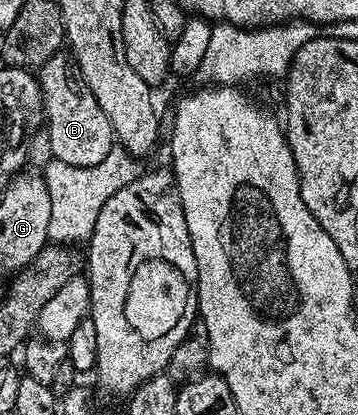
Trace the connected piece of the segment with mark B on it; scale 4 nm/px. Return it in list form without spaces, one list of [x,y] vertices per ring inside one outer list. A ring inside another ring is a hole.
[[[63,55],[50,57],[37,71],[39,89],[43,93],[43,112],[45,128],[49,135],[49,147],[53,147],[54,160],[69,163],[73,167],[93,167],[101,163],[101,159],[105,159],[105,155],[109,155],[111,150],[116,148],[115,132],[109,123],[109,115],[101,111],[101,107],[91,96],[81,92],[73,76],[72,66],[68,58],[64,57]]]

